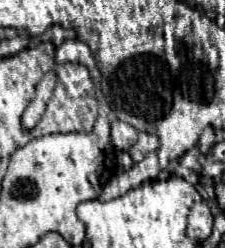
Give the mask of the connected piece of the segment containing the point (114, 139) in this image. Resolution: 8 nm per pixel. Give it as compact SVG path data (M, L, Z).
M113 117L111 143L115 145L117 151L129 151L137 143L137 137L139 137L139 131L133 125L129 125L129 123L119 121L117 117Z

